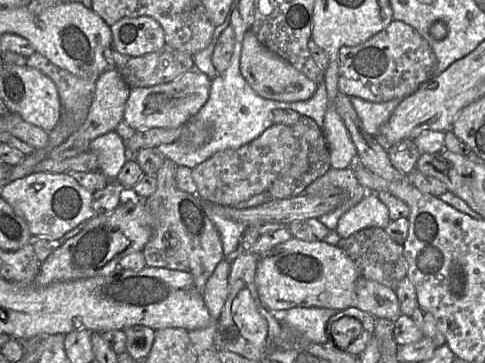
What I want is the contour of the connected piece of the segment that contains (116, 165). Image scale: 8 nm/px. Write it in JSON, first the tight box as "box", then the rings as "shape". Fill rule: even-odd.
{"box":[88,132,130,181],"shape":[[[115,132],[101,135],[89,143],[88,151],[98,158],[98,170],[114,181],[130,157],[122,138]]]}

